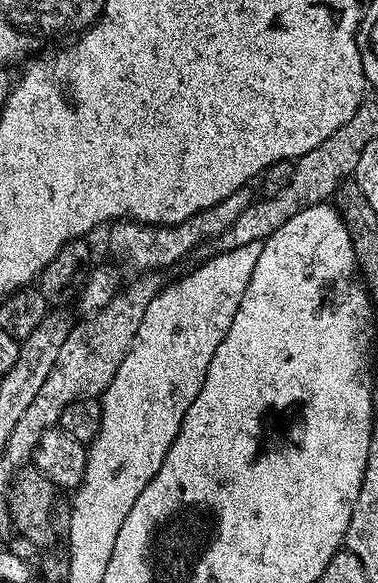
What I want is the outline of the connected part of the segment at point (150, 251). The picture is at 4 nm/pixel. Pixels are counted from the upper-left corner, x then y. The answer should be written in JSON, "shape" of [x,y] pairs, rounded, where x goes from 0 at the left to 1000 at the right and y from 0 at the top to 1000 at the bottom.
{"shape":[[[664,319],[632,321],[608,338],[577,345],[556,358],[529,362],[513,372],[471,383],[460,389],[431,386],[384,386],[357,379],[307,379],[283,391],[286,424],[296,429],[294,441],[315,451],[331,467],[349,468],[413,468],[421,458],[455,458],[474,444],[487,444],[516,424],[548,419],[553,413],[574,410],[579,403],[603,393],[608,386],[630,376],[640,358],[651,358],[672,346],[669,322]]]}

